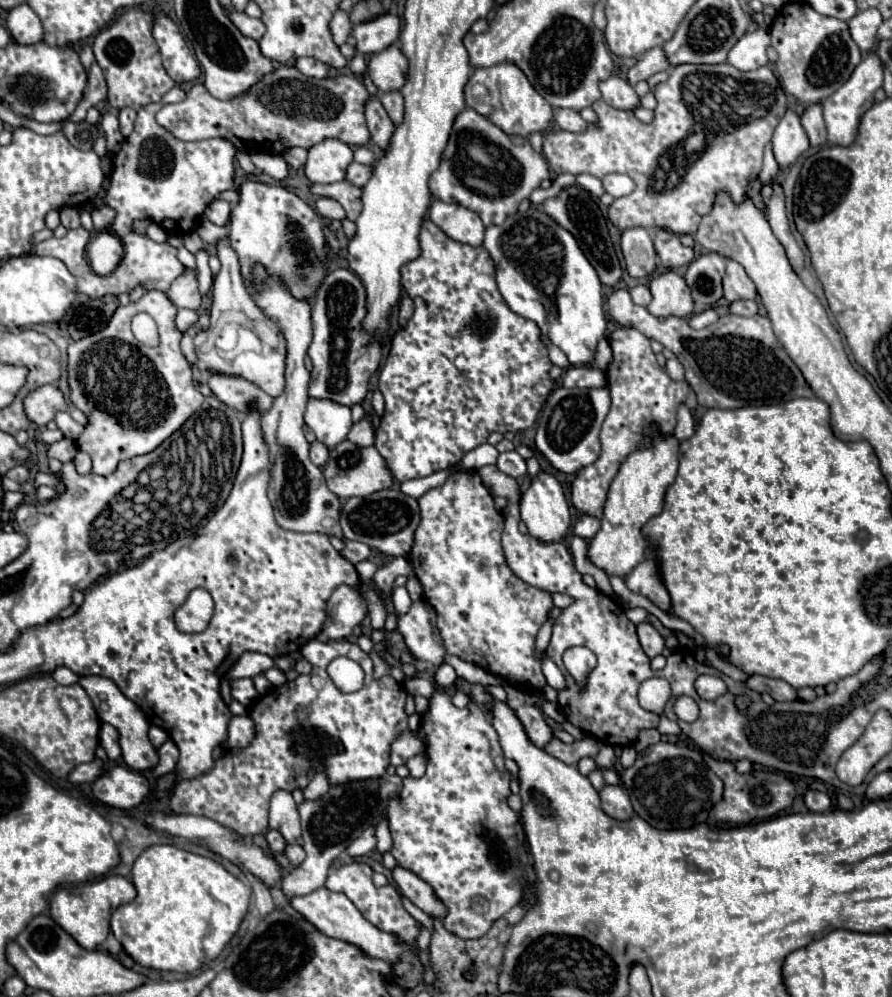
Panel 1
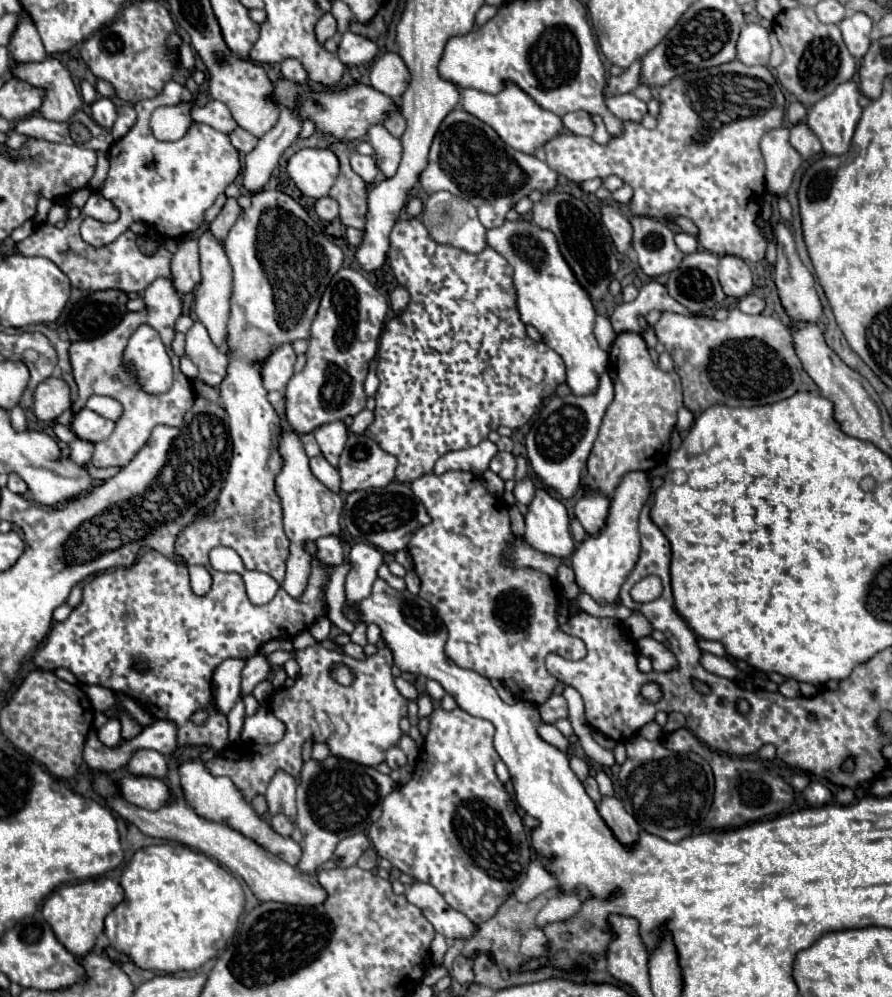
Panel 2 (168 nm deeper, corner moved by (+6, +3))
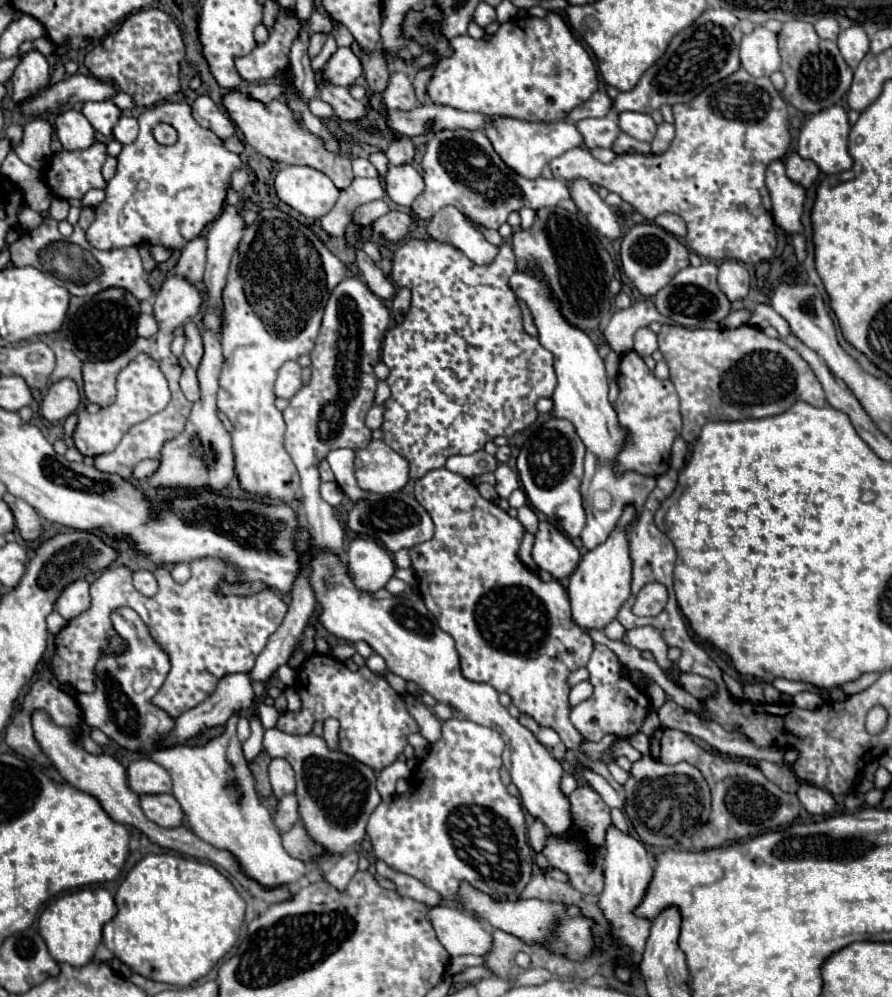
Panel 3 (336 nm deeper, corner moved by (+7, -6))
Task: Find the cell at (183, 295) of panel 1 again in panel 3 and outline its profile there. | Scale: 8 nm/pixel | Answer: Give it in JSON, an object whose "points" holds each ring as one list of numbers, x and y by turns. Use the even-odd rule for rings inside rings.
{"points":[[194,237,184,249,174,271,186,277,190,283,202,281,206,267,206,237]]}

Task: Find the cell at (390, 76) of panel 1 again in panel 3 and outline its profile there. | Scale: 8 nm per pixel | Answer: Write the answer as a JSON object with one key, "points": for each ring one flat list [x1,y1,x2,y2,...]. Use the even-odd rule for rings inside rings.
{"points":[[392,73,390,75,390,83,384,91,384,105,392,111,392,109,400,109,400,111,410,111,416,107,416,97,414,97,414,87,408,79,406,73]]}

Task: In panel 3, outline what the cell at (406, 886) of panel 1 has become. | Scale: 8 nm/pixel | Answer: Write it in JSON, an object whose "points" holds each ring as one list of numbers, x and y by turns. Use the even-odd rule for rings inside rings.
{"points":[[438,905,432,907,428,913,438,941,444,945,444,949,452,955,480,955,484,957,492,947,492,935,482,929,480,921,456,907,450,905]]}

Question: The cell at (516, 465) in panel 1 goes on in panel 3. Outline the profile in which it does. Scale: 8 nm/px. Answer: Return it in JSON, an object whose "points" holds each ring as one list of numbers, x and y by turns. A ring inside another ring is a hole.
{"points":[[500,463,498,469,494,471,494,475,496,475,496,491,498,491,498,495,504,497,504,499,508,499,510,493,512,493,514,489,518,489,518,485,520,485,516,473,514,473,506,463]]}

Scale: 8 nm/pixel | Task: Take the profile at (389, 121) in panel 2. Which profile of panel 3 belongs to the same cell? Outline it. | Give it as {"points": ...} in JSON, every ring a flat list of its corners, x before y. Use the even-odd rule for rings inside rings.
{"points":[[406,137,394,139,392,145,386,151,386,157,390,159,392,165,408,165,408,163,412,163,412,159,414,159,414,145,412,145,412,141,406,139]]}

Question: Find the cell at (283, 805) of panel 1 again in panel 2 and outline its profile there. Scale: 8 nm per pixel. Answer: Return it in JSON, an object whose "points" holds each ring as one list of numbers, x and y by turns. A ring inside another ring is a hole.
{"points":[[279,770,267,786,265,800,269,806,269,814,283,814,291,818,291,822,295,822,297,808,295,808,295,778,293,776]]}

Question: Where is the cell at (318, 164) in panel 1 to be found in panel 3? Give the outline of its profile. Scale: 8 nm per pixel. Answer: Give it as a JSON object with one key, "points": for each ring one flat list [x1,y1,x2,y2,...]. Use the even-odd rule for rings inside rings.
{"points":[[284,165,276,179,274,189,280,201,308,219,320,219,338,201,340,191,320,171,310,167]]}

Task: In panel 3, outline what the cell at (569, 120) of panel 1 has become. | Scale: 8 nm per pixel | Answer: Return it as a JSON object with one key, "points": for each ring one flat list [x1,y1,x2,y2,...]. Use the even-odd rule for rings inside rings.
{"points":[[602,117,602,119,582,119,576,123,578,131,584,135,584,145,588,149,596,147,612,147,614,139,620,135,620,127,616,117]]}

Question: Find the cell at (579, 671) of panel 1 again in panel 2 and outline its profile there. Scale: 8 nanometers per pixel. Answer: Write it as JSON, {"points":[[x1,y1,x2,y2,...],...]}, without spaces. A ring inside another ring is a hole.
{"points":[[445,472,441,476,425,474,411,482,411,490,423,502,427,514,431,516,431,524,419,528,411,536,407,552,411,554,415,572,421,578,419,596,437,610,439,618,447,626,449,636,445,654,461,668,505,682,517,700,543,704,557,682,557,678,545,668,545,656,555,652,567,660,579,660,585,654,585,644,579,638,561,632,555,620,557,584,543,572,503,564,501,554,513,538,507,504,491,496,479,476,471,472]]}

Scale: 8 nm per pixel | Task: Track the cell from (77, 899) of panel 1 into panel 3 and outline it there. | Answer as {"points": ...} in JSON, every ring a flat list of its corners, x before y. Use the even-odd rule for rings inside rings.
{"points":[[102,887,78,889,74,893,66,893,66,895,54,899,42,911,42,915,38,919,38,931,40,931,42,939,46,941,50,955,58,963,82,967,94,957,96,947,102,941,102,927,114,915,116,915,116,905,114,905,112,895,106,889,102,889]]}

